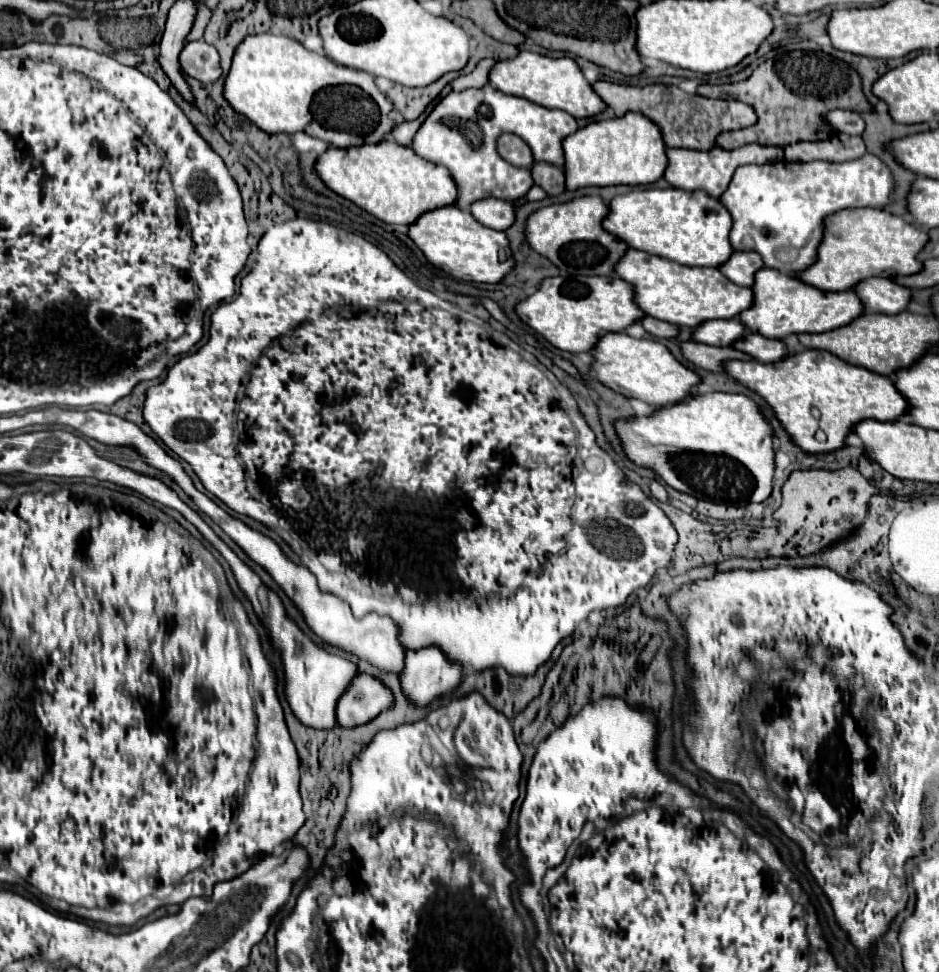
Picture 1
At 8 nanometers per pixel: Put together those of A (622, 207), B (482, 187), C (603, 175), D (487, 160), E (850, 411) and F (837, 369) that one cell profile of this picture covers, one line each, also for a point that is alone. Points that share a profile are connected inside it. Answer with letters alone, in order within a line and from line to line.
A
B D
C
E F

